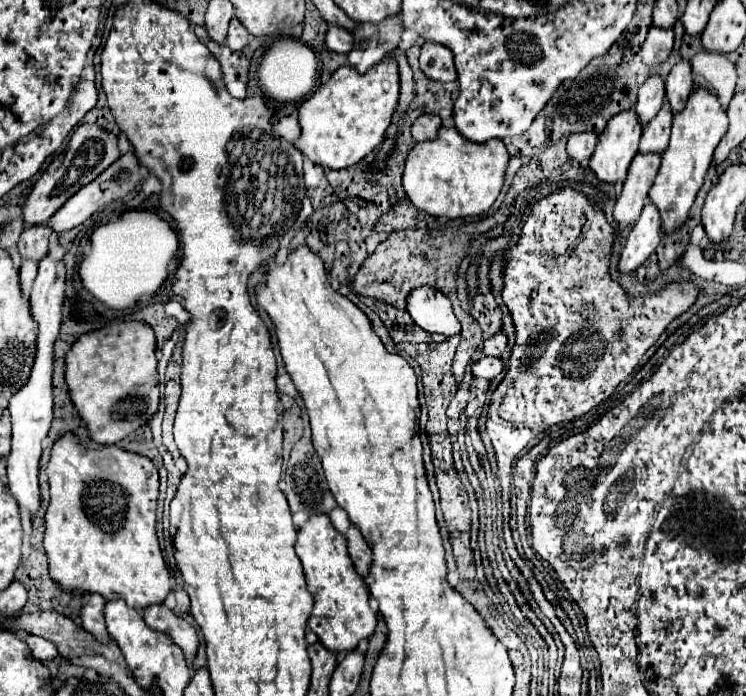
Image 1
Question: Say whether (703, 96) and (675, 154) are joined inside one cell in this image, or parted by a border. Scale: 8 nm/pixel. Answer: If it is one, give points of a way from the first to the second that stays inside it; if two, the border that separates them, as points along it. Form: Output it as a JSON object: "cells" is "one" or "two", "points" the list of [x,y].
{"cells":"one","points":[[692,128]]}

